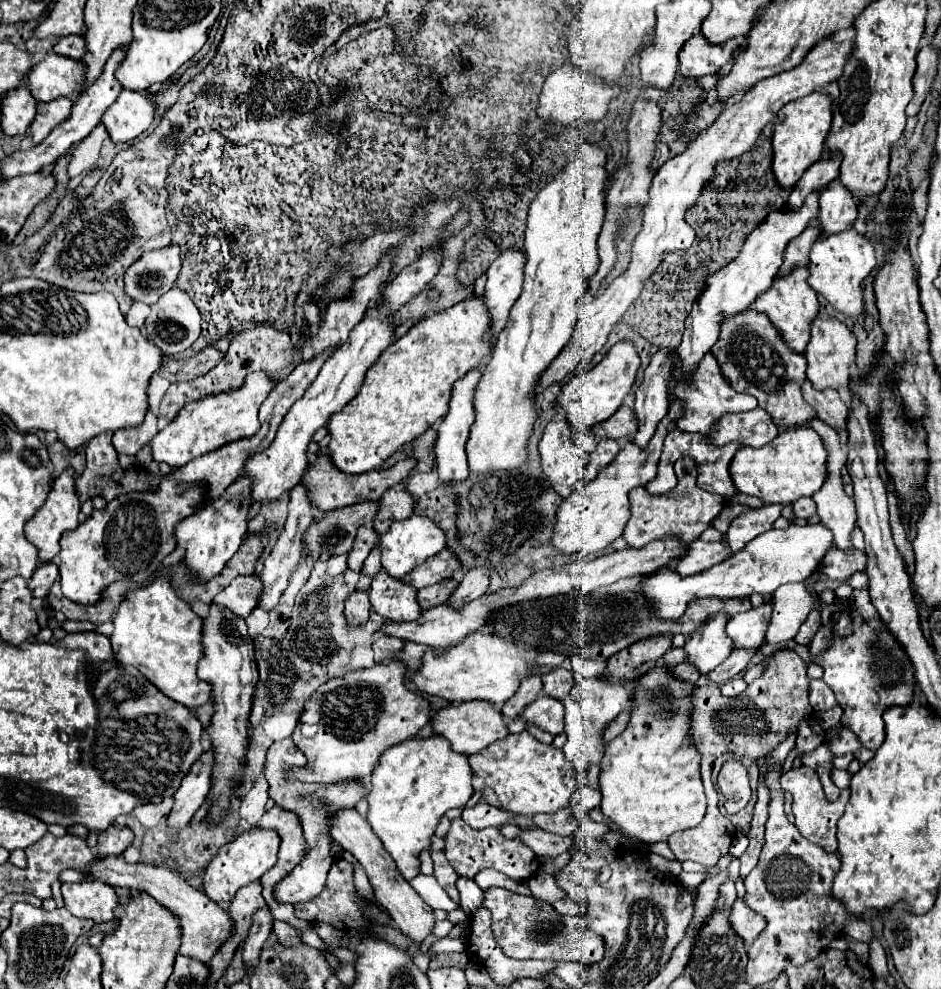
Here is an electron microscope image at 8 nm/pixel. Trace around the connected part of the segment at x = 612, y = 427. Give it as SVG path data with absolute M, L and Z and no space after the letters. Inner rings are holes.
M621 405L621 415L615 413L609 423L607 423L607 429L591 429L591 435L593 437L611 437L615 441L619 439L631 439L635 433L637 433L637 417L633 413L633 409L629 405Z

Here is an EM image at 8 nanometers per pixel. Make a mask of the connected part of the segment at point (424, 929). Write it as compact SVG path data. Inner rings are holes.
M337 809L329 815L331 821L331 837L333 841L351 851L355 855L355 859L365 867L367 877L371 881L371 887L375 891L375 899L381 903L381 907L385 907L393 919L393 925L405 933L413 943L423 943L425 937L431 935L433 925L435 925L435 917L433 917L433 909L417 895L417 891L411 889L411 885L403 879L403 875L399 873L393 857L383 849L381 841L375 837L371 825L359 815L357 809Z

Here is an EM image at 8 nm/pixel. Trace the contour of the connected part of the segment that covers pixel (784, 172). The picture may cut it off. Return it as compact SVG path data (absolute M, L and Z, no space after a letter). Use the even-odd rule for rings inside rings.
M811 93L809 97L801 97L795 103L789 101L789 105L785 105L777 115L771 139L773 145L771 169L777 183L783 189L791 189L797 183L797 179L805 173L805 169L811 167L813 161L817 161L823 155L825 137L831 127L831 101L833 99L829 95Z

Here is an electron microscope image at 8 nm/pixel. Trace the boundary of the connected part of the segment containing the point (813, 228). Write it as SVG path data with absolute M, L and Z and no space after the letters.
M809 225L801 235L797 235L785 249L783 265L779 269L781 275L789 273L797 265L807 265L809 263L809 247L819 239L821 227L819 225Z

